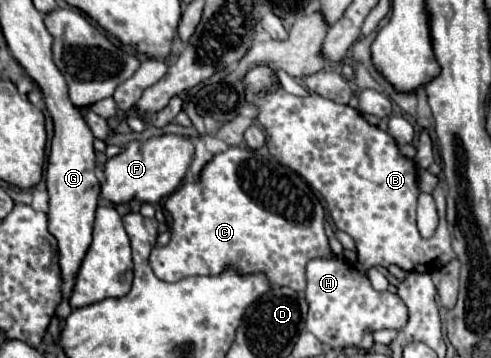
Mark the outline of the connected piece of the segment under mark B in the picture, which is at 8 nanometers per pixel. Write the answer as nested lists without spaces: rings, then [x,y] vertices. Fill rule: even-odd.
[[[258,65],[244,75],[246,101],[256,107],[258,111],[256,121],[270,137],[268,149],[282,165],[296,171],[302,179],[306,179],[311,189],[324,197],[324,201],[328,203],[328,211],[334,219],[334,225],[340,231],[346,231],[350,237],[354,237],[358,261],[366,269],[378,267],[378,265],[380,267],[398,265],[404,271],[432,273],[434,269],[440,269],[442,265],[456,259],[456,253],[450,243],[450,231],[446,233],[446,183],[444,181],[438,181],[438,185],[432,191],[434,201],[438,205],[438,215],[440,215],[438,235],[424,239],[416,229],[416,199],[420,195],[418,169],[412,159],[406,159],[398,151],[394,137],[382,131],[380,127],[366,123],[362,113],[352,109],[350,105],[334,103],[326,97],[318,97],[318,93],[308,93],[306,97],[290,95],[282,89],[282,85],[278,85],[278,89],[272,91],[274,79],[276,79],[276,73],[266,65]]]

